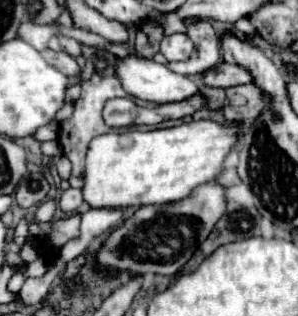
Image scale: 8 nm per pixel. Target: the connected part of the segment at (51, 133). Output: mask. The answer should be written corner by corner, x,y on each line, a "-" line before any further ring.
53,121
53,123
47,123
45,127
39,127
33,135
35,141
49,141
49,139
57,139
57,131
59,131
59,123

